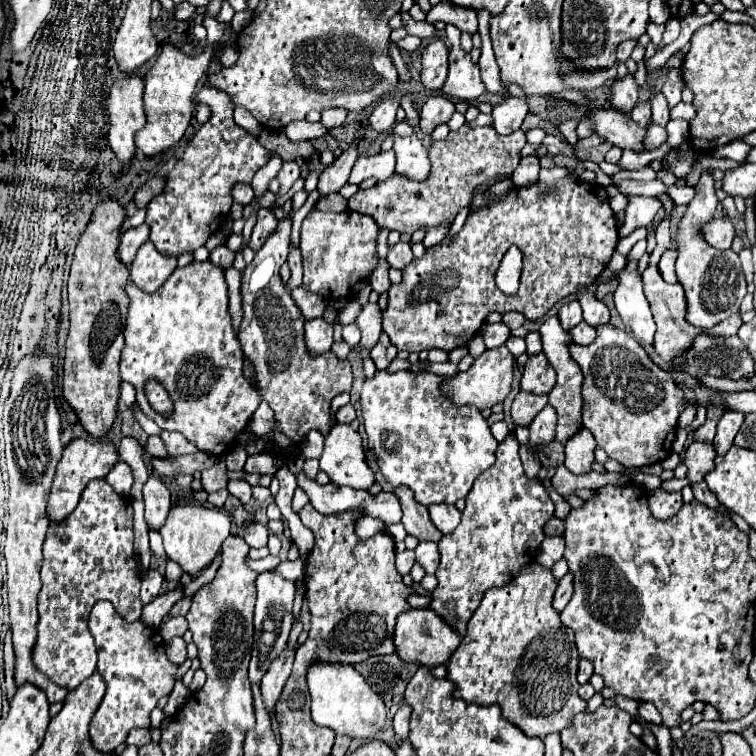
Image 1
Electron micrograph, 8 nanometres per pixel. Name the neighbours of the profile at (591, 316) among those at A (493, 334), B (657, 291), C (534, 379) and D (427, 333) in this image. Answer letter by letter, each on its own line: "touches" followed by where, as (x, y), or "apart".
A: apart
B: apart
C: apart
D: touches (585, 286)

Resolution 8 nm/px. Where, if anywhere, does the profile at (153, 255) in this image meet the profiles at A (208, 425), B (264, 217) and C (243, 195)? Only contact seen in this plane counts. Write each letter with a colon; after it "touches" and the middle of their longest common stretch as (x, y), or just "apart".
A: touches (157, 288)
B: apart
C: apart

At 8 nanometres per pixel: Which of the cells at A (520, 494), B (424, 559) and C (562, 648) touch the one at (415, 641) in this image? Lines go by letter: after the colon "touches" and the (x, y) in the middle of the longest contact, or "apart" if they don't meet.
A: touches (445, 622)
B: apart
C: touches (454, 651)

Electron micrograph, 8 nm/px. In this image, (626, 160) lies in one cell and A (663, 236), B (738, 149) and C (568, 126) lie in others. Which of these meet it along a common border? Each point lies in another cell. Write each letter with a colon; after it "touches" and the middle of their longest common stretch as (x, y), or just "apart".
A: apart
B: apart
C: apart

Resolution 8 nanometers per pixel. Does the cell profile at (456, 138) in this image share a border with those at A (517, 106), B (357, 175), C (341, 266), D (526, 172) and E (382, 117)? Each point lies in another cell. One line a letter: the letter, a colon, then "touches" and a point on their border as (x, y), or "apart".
A: touches (503, 134)
B: touches (386, 178)
C: touches (365, 214)
D: touches (517, 166)
E: apart

